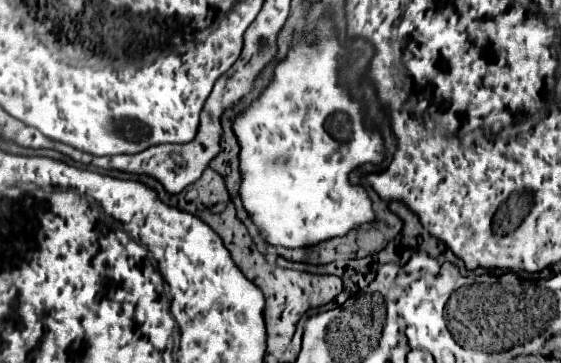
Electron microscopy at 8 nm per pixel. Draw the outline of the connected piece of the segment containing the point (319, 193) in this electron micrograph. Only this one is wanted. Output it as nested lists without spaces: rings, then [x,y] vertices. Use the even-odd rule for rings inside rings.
[[[320,22],[316,46],[298,40],[288,56],[276,66],[276,76],[264,94],[246,112],[234,118],[234,134],[242,146],[242,202],[270,244],[286,248],[310,246],[312,242],[342,236],[348,230],[374,220],[368,194],[362,186],[352,186],[346,174],[360,164],[382,162],[384,148],[380,134],[364,128],[360,102],[352,102],[348,92],[338,86],[338,54],[342,52],[332,22]]]

